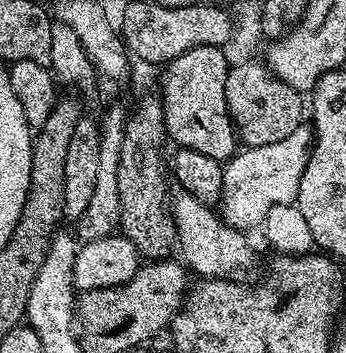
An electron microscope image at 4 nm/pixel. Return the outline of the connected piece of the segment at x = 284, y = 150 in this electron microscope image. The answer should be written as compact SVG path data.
M300 124L277 144L261 144L240 149L231 155L223 166L222 221L234 230L250 231L250 226L262 227L267 213L275 205L294 207L299 196L301 176L311 155L313 130L310 125Z

